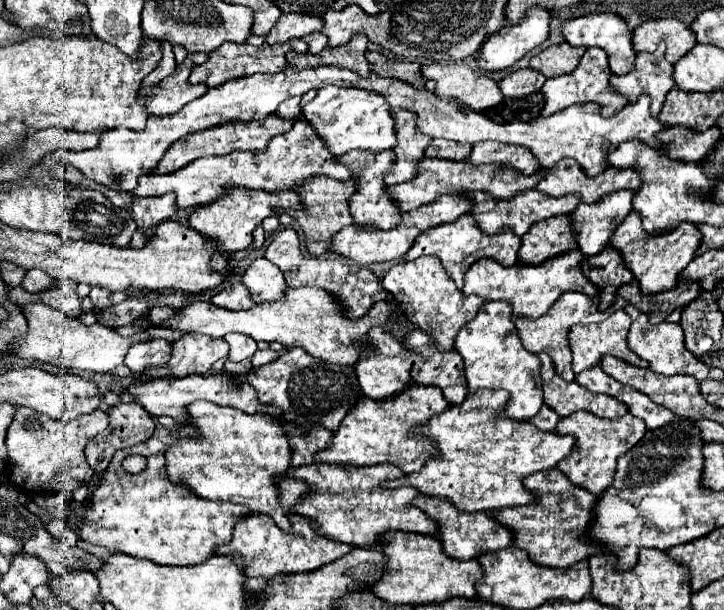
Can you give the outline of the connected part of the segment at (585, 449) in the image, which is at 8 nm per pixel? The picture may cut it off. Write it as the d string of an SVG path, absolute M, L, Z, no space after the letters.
M576 411L568 417L562 417L556 433L558 435L574 435L576 437L576 447L566 459L558 463L558 469L576 485L588 487L590 493L602 495L608 487L612 487L612 479L616 473L616 461L624 451L630 451L642 437L644 437L646 425L642 419L626 413L624 417L618 419L602 419L596 417L588 411Z

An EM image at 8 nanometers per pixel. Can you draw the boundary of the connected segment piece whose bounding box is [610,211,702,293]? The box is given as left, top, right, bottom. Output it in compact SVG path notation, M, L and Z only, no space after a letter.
M632 211L628 219L616 229L616 235L612 237L612 247L622 251L626 265L634 273L634 279L640 285L642 293L662 293L670 287L676 287L680 271L696 257L700 247L700 229L694 223L680 223L672 231L664 231L660 235L648 235L640 223L640 213Z

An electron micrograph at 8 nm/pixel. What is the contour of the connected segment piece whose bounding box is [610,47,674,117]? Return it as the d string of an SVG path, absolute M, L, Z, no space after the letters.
M658 47L656 53L638 53L634 69L632 69L630 73L626 73L626 75L612 75L610 83L612 83L612 87L614 87L618 93L626 95L630 103L636 101L642 93L648 93L650 99L652 99L652 115L658 117L660 107L662 107L662 103L664 103L664 99L666 99L666 93L674 87L672 71L674 71L674 65L664 59L664 47Z

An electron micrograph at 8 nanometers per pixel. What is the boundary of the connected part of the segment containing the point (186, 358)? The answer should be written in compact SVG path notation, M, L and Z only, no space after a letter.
M182 335L172 345L172 359L166 367L144 369L152 377L186 377L186 375L206 375L214 361L228 357L228 343L224 339L214 339L208 335Z

